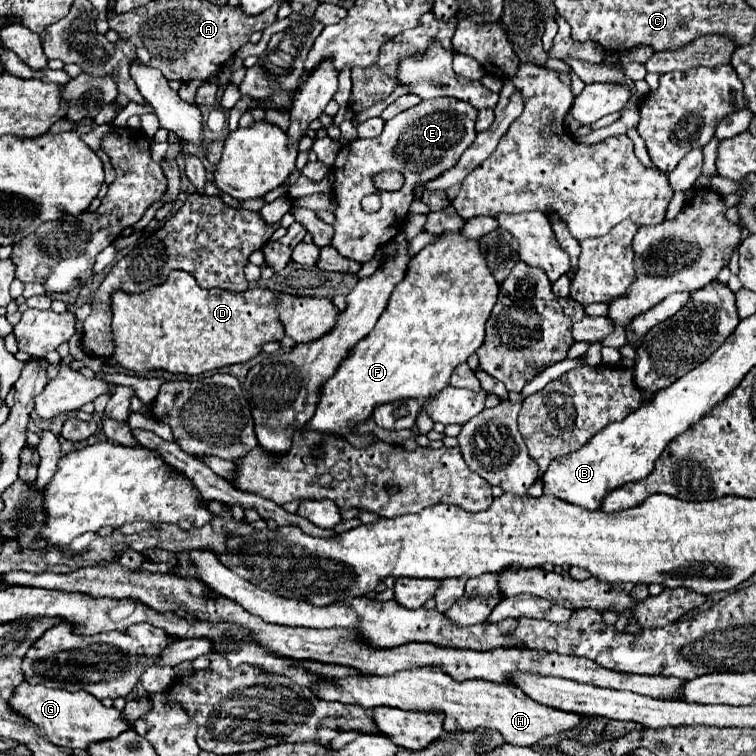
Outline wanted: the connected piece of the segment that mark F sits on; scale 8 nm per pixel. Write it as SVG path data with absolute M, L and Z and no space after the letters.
M456 231L442 233L434 243L426 245L410 261L402 283L398 283L392 291L376 327L350 351L334 377L324 383L320 391L320 403L314 417L310 419L308 429L344 437L362 421L370 419L376 405L406 397L420 399L422 403L430 395L438 395L438 391L442 391L442 387L450 383L454 367L464 363L480 347L480 343L484 343L484 325L498 299L498 289L500 285L492 277L492 271L488 269L486 259L480 251L480 239L466 239Z

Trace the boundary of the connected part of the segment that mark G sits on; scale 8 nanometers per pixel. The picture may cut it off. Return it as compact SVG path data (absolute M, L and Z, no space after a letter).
M24 681L20 687L14 689L10 705L16 713L32 721L40 731L44 731L44 735L56 747L64 749L88 749L90 743L114 739L122 731L132 729L132 725L126 723L122 711L116 711L114 707L104 707L94 695L86 691L70 693L64 689L48 689L44 685L30 685Z

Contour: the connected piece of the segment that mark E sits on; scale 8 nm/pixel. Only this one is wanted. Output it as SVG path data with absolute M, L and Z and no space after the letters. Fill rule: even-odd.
M438 97L422 101L416 107L402 111L394 119L386 121L380 137L356 139L344 145L338 151L332 167L332 199L336 203L336 209L332 223L334 237L330 245L336 247L342 253L342 257L352 259L356 263L372 261L376 251L400 233L416 191L426 187L430 179L436 179L438 175L454 167L462 153L474 143L476 113L478 111L470 103L464 103L454 97ZM388 169L396 169L404 175L404 187L400 191L388 193L378 191L374 187L372 175ZM372 193L376 193L382 199L382 207L376 213L364 213L360 201L362 197Z

